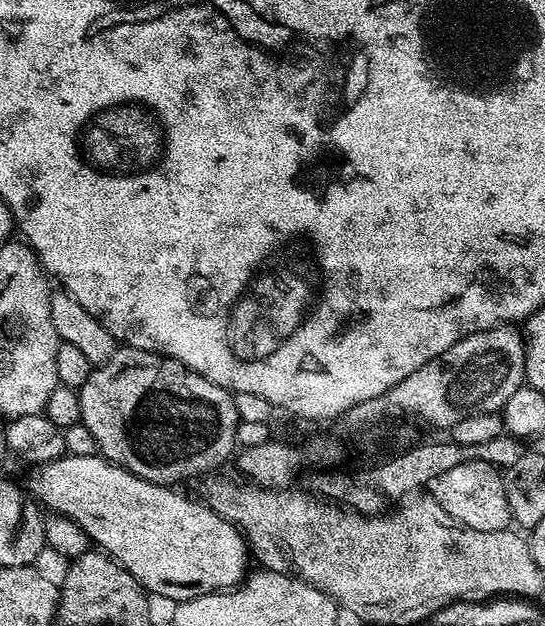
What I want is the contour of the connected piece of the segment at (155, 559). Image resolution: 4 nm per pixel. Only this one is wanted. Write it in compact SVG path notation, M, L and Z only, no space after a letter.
M64 454L58 460L32 467L30 471L31 477L25 484L32 497L44 509L51 508L47 510L54 515L68 516L77 522L92 545L129 570L152 597L164 596L170 602L182 602L210 592L226 592L242 584L248 575L249 545L238 527L221 518L206 503L199 501L198 504L182 496L174 487L137 478L98 454L91 457Z

